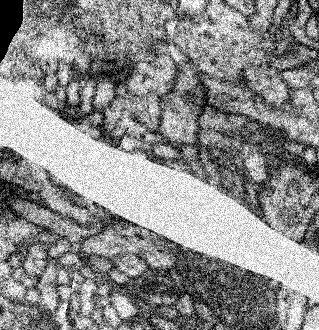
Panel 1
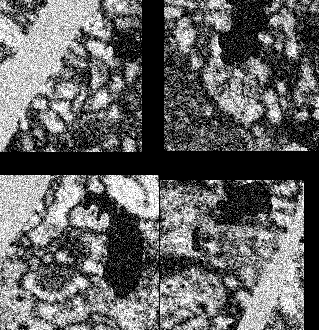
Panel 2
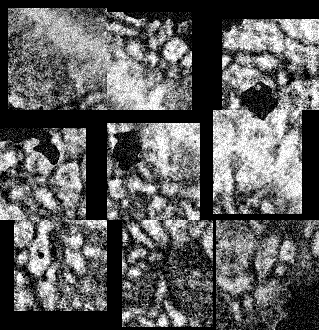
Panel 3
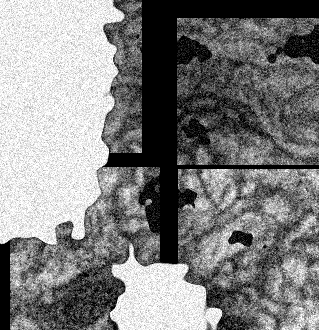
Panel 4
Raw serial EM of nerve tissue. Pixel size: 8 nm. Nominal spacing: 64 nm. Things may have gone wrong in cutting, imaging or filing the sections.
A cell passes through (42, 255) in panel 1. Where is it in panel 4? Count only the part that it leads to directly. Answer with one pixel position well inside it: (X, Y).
(296, 274)

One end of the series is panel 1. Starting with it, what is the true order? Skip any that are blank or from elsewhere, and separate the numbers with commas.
1, 2, 3, 4

